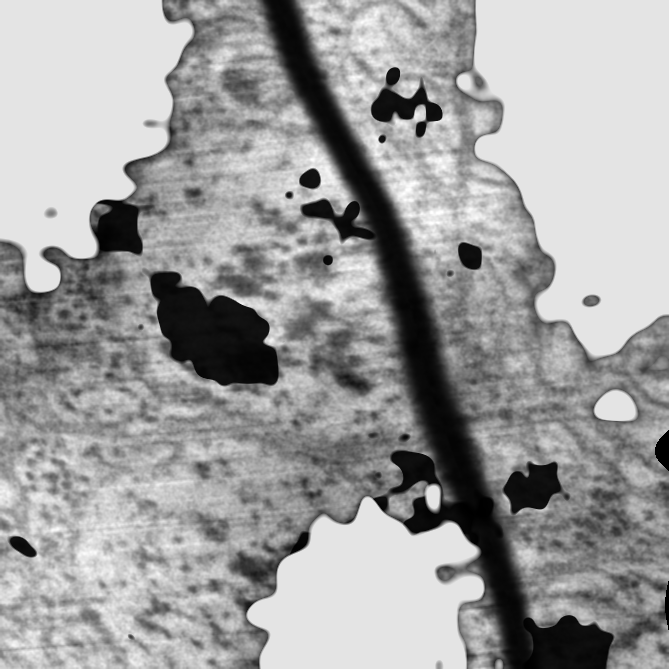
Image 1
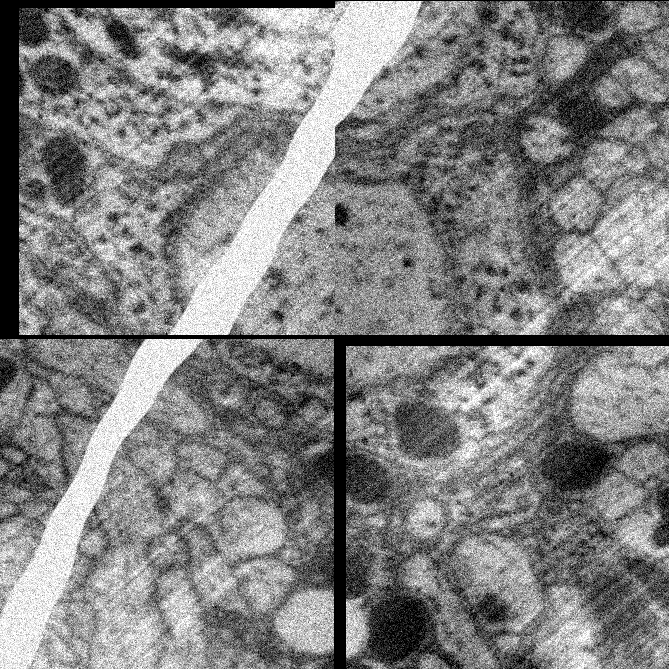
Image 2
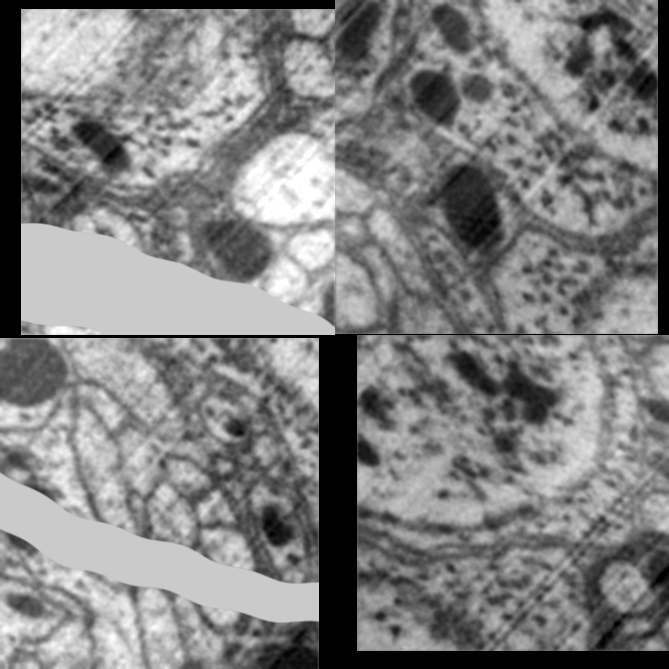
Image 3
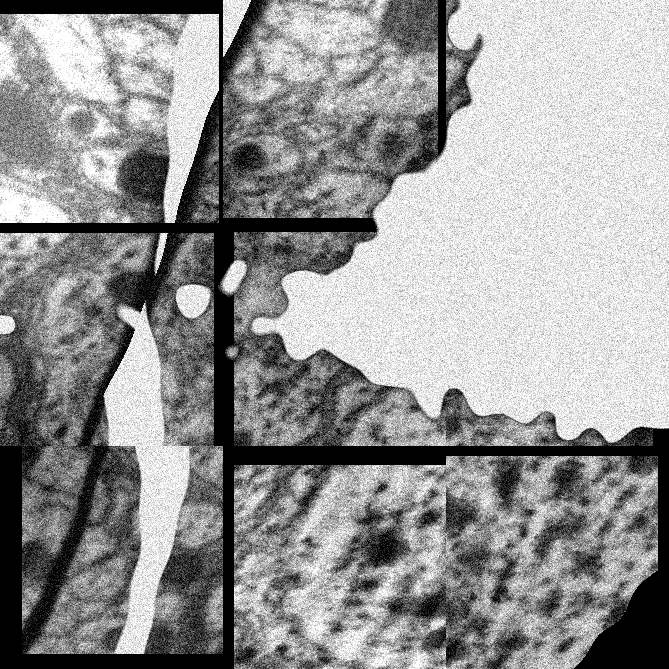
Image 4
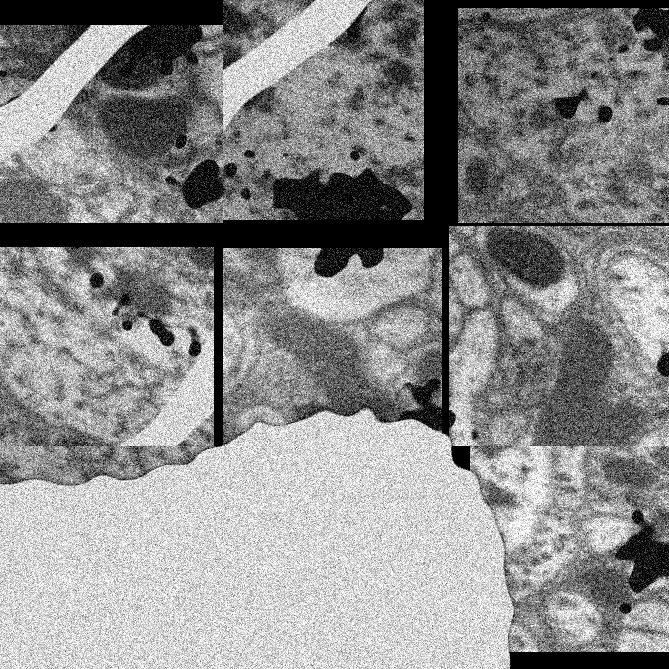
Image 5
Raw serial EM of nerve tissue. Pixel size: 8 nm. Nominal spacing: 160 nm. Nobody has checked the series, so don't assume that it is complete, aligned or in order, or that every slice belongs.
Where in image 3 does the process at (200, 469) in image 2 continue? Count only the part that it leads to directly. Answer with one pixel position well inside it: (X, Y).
(189, 479)

